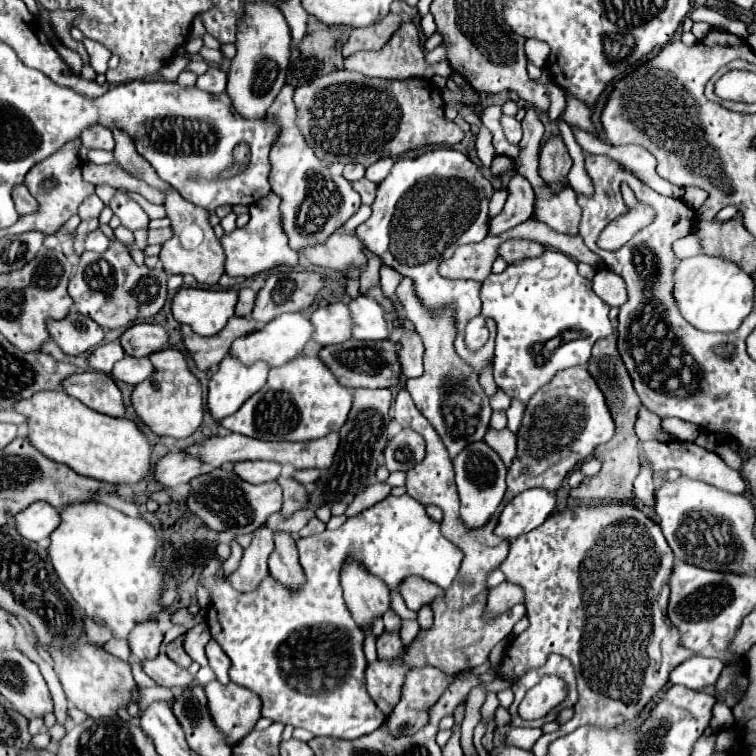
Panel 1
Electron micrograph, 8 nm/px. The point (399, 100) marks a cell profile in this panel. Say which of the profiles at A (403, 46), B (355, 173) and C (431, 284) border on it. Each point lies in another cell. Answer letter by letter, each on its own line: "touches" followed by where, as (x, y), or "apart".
A: touches (384, 78)
B: touches (356, 163)
C: touches (450, 145)

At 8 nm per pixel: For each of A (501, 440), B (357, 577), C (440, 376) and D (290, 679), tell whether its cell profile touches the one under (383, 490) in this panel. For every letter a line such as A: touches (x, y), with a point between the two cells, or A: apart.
A: apart
B: apart
C: apart
D: touches (370, 506)

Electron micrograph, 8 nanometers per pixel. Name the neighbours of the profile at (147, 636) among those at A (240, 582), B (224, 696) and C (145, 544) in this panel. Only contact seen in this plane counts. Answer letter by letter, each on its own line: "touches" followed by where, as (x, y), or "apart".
A: apart
B: apart
C: touches (136, 624)

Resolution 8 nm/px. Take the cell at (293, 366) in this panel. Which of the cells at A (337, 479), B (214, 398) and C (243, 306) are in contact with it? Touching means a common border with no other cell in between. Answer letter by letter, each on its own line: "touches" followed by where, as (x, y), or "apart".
A: touches (348, 412)
B: touches (248, 398)
C: apart

